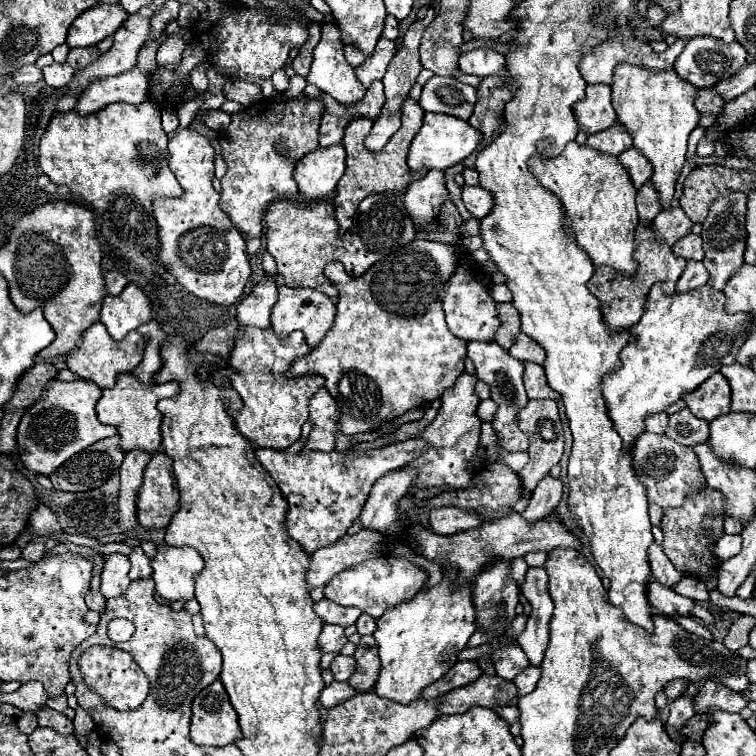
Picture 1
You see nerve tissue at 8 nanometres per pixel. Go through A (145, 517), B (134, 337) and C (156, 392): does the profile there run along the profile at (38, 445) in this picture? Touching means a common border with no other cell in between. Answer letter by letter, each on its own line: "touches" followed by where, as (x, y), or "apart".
A: apart
B: touches (92, 381)
C: touches (99, 419)

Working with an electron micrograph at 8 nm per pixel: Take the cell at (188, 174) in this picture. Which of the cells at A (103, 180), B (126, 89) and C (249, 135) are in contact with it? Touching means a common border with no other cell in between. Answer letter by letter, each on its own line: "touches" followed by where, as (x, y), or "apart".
A: touches (164, 196)
B: apart
C: touches (229, 217)

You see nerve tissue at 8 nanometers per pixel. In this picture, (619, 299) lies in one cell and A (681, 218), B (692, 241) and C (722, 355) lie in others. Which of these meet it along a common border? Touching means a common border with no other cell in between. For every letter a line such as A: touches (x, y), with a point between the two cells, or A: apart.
A: touches (657, 239)
B: touches (677, 255)
C: touches (647, 297)

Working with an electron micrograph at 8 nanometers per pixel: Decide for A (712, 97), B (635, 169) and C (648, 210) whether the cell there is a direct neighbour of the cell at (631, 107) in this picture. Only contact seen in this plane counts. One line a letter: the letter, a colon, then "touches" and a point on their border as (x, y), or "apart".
A: touches (694, 102)
B: touches (646, 159)
C: touches (658, 193)

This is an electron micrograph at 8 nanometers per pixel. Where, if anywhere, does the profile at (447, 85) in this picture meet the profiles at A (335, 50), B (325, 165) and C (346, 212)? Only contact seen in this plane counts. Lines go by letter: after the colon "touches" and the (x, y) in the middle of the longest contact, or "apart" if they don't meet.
A: apart
B: apart
C: touches (421, 107)

